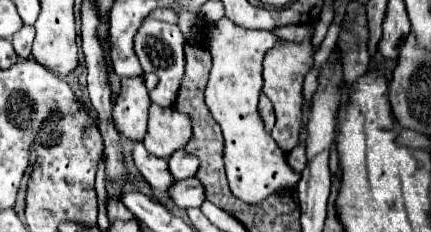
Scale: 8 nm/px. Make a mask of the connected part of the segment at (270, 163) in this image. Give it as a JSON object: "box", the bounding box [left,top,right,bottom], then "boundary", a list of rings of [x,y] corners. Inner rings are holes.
{"box":[205,17,301,203],"boundary":[[[227,17],[217,21],[209,33],[213,66],[205,89],[205,103],[221,127],[225,145],[223,159],[229,188],[235,197],[239,197],[245,203],[261,203],[275,191],[281,191],[285,187],[295,187],[297,181],[301,179],[301,173],[297,173],[289,167],[287,155],[281,151],[281,147],[275,143],[275,139],[265,131],[265,123],[257,109],[261,87],[263,87],[263,77],[261,77],[263,57],[269,49],[277,47],[279,43],[283,43],[283,41],[275,33],[241,29],[239,25],[233,25],[233,21],[229,21]]]}

